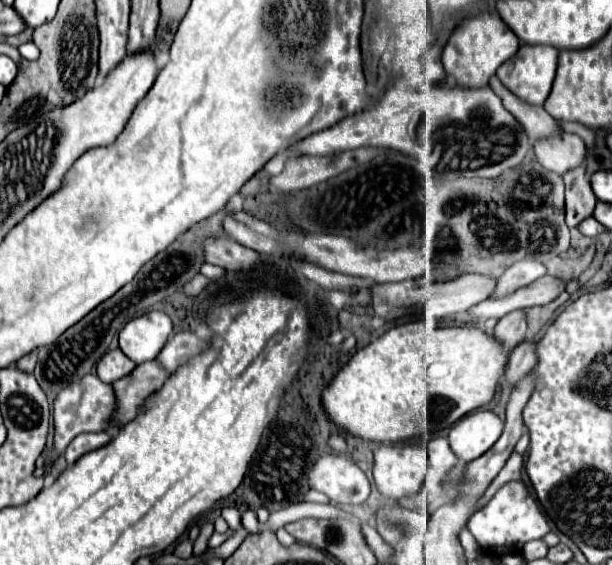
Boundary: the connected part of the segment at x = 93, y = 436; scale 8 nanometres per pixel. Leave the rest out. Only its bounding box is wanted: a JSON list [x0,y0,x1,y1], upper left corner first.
[65,431,111,465]

